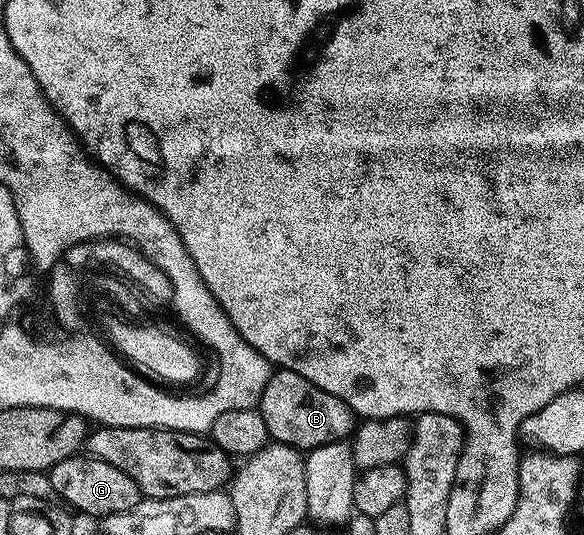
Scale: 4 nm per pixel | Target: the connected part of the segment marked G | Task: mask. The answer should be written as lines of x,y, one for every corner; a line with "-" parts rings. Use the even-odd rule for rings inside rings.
69,457
53,465
48,471
48,476
59,498
63,502
66,500
65,504
71,510
79,509
80,512
87,513
95,519
132,511
132,507
136,507
136,503
143,500
142,492
136,487
136,483
132,483
132,479
128,479
128,475
124,475
124,471
112,467
112,463
104,463
99,457

